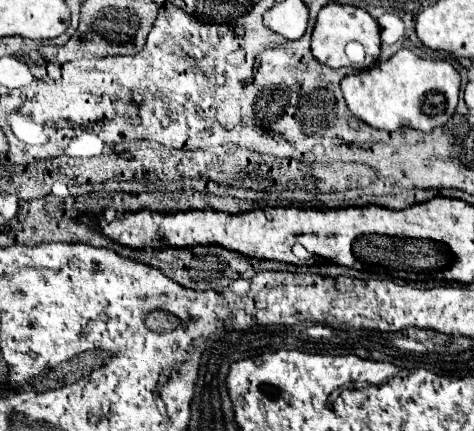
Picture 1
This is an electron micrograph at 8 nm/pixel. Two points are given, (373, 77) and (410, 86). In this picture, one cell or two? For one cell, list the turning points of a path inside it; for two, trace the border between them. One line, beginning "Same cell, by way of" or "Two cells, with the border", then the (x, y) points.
Same cell, by way of (392, 75)

